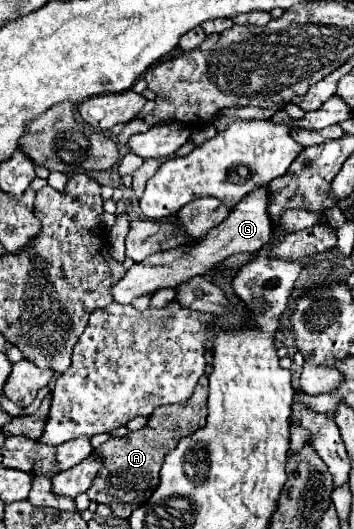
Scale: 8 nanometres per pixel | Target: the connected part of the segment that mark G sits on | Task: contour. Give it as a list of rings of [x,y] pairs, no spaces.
[[[258,188],[258,192],[254,192],[252,196],[246,196],[246,200],[236,204],[232,208],[230,216],[222,224],[218,224],[218,228],[212,228],[212,232],[206,236],[206,240],[200,240],[198,244],[186,248],[186,252],[184,252],[184,248],[176,248],[176,250],[168,250],[168,252],[150,256],[148,264],[144,264],[144,262],[134,264],[130,270],[126,270],[124,278],[114,286],[114,290],[112,290],[114,300],[118,304],[130,304],[136,296],[152,294],[160,288],[174,288],[174,286],[190,280],[192,276],[206,274],[234,254],[260,250],[262,246],[266,246],[270,242],[270,236],[272,236],[270,216],[266,216],[266,204],[268,204],[266,188]]]

